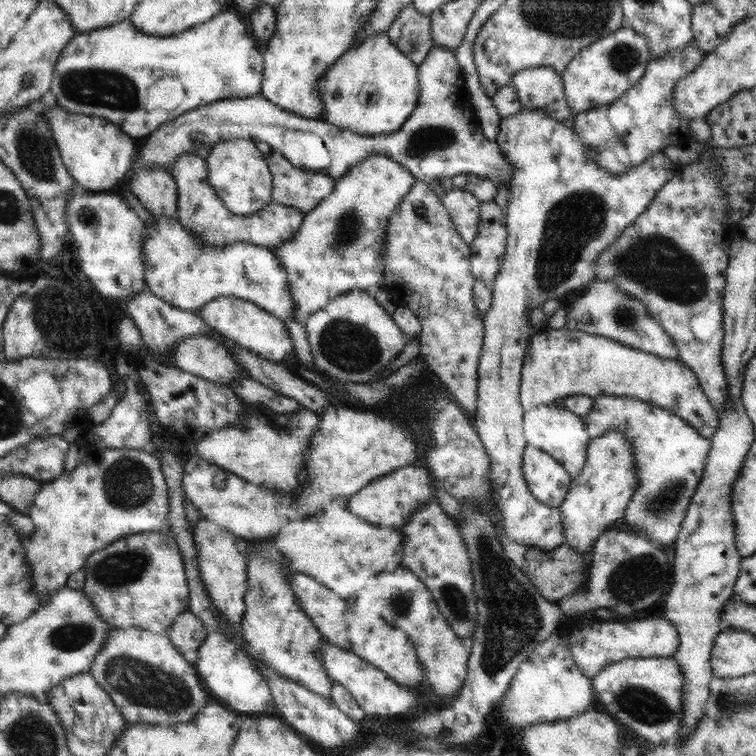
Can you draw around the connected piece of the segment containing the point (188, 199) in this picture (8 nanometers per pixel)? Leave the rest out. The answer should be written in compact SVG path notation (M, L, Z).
M185 154L177 158L169 172L177 186L178 222L181 222L186 230L196 232L200 241L208 245L222 247L242 241L272 250L292 239L302 224L304 212L274 202L268 203L262 210L250 215L232 214L208 182L206 159L195 154Z

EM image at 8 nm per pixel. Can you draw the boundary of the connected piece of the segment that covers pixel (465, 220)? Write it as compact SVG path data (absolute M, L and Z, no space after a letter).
M454 188L441 197L441 203L448 211L460 238L470 246L478 234L481 202L471 192Z

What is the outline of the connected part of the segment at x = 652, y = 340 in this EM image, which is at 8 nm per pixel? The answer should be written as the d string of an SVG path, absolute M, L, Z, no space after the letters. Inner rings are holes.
M593 279L583 291L584 294L566 306L567 328L577 328L591 335L603 336L660 358L678 360L677 347L671 336L660 326L641 300L619 289L612 281L600 279Z

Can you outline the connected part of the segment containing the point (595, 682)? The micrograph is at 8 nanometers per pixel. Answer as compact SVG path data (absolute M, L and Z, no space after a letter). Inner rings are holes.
M672 657L626 659L605 666L591 679L597 706L650 741L653 746L677 742L683 719L684 675Z

